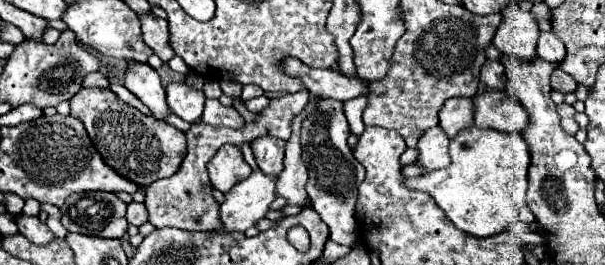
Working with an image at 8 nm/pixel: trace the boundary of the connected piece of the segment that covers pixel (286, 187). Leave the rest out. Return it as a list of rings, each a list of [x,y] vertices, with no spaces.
[[[311,99],[307,103],[307,109],[303,109],[295,119],[293,119],[293,135],[287,141],[287,149],[285,149],[285,169],[279,175],[277,181],[277,195],[281,195],[283,199],[287,199],[287,205],[295,205],[295,207],[307,207],[307,191],[305,191],[305,183],[307,183],[307,169],[301,163],[301,145],[299,145],[299,131],[301,131],[301,121],[307,113],[311,113],[315,109],[315,99]]]

